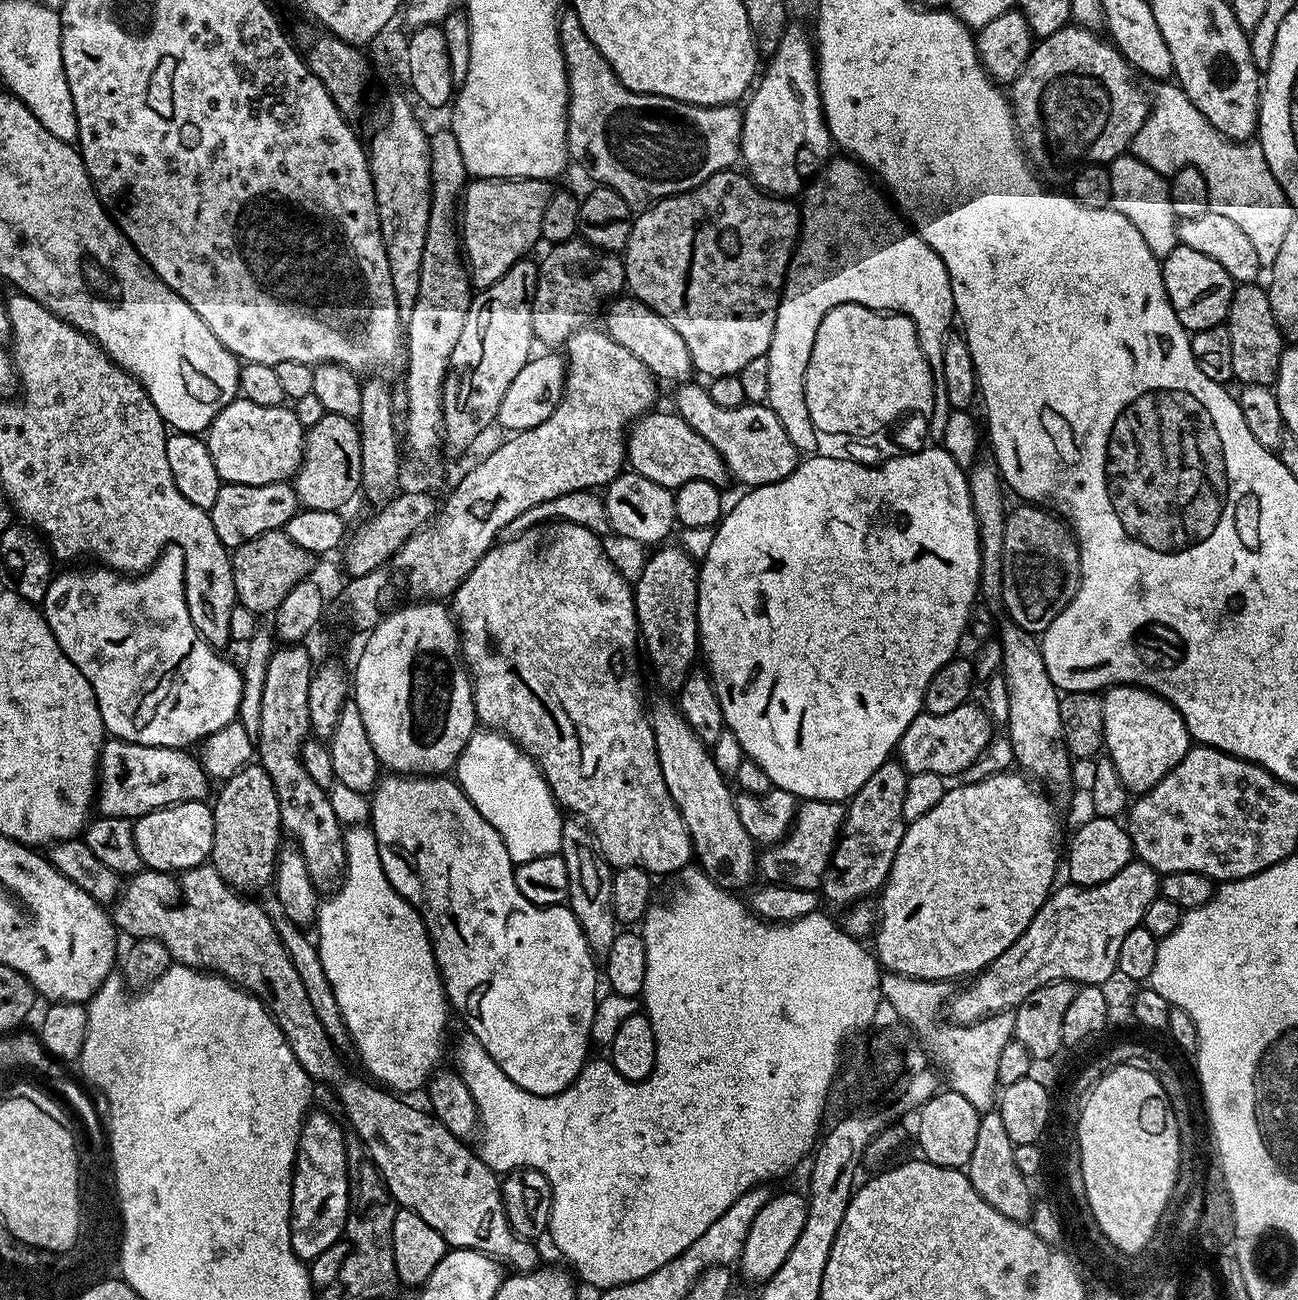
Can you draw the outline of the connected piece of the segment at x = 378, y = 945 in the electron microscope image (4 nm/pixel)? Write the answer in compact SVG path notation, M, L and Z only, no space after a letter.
M352 826L344 832L344 879L319 905L314 928L320 931L322 970L326 970L326 978L332 983L334 998L338 998L338 1006L352 1035L354 1052L364 1063L363 1071L393 1093L408 1094L404 1092L416 1092L419 1088L421 1091L441 1063L450 1005L424 920L414 905L390 886L386 870L382 870L382 858L378 858L376 836L371 827Z

